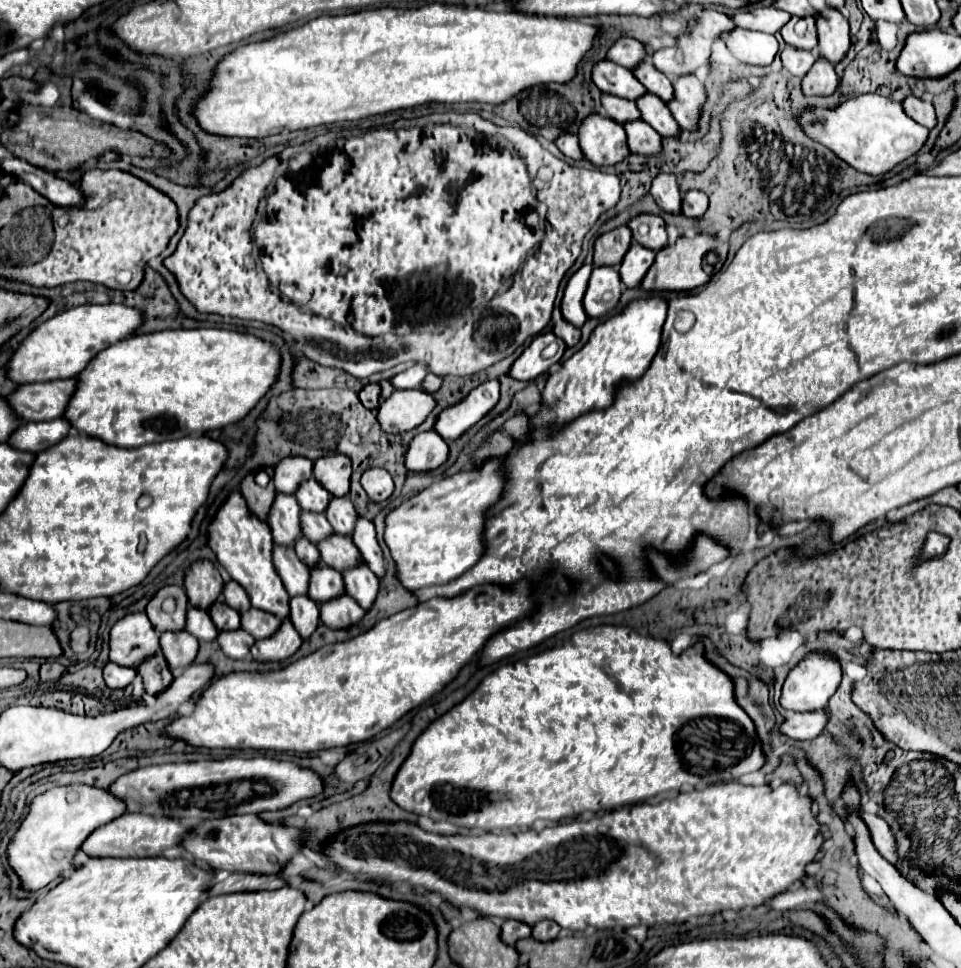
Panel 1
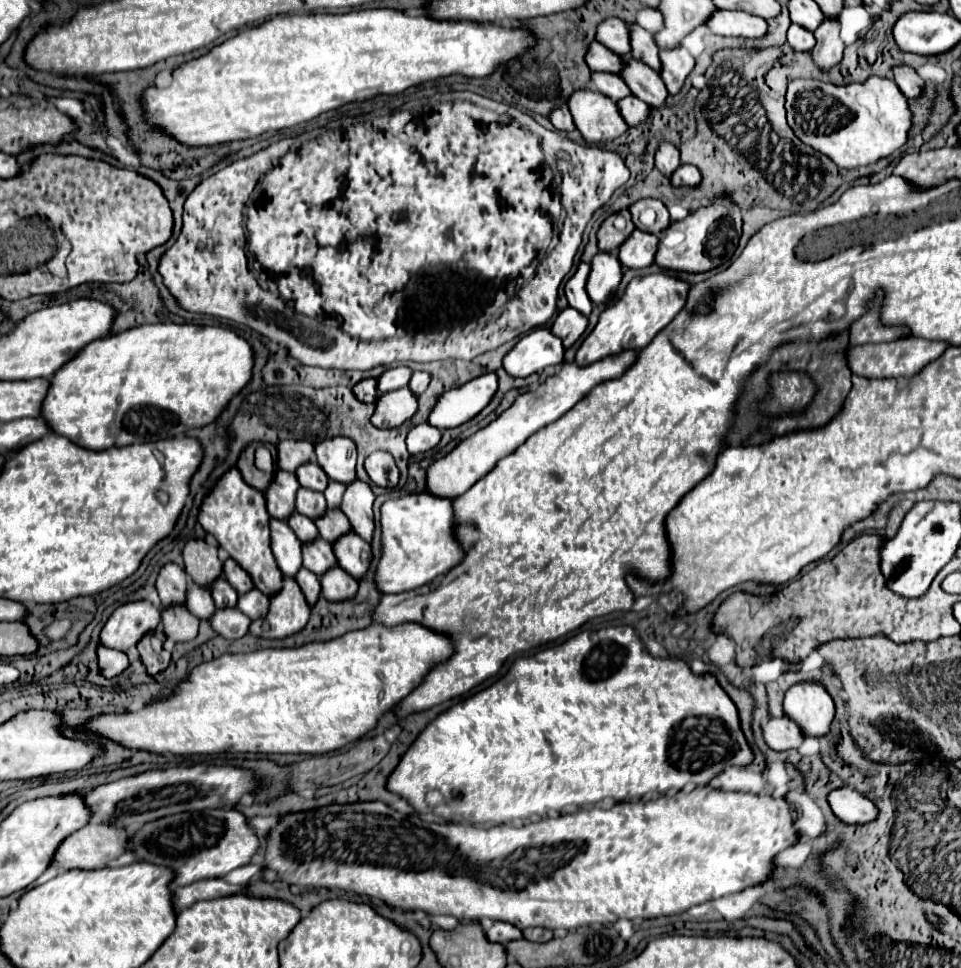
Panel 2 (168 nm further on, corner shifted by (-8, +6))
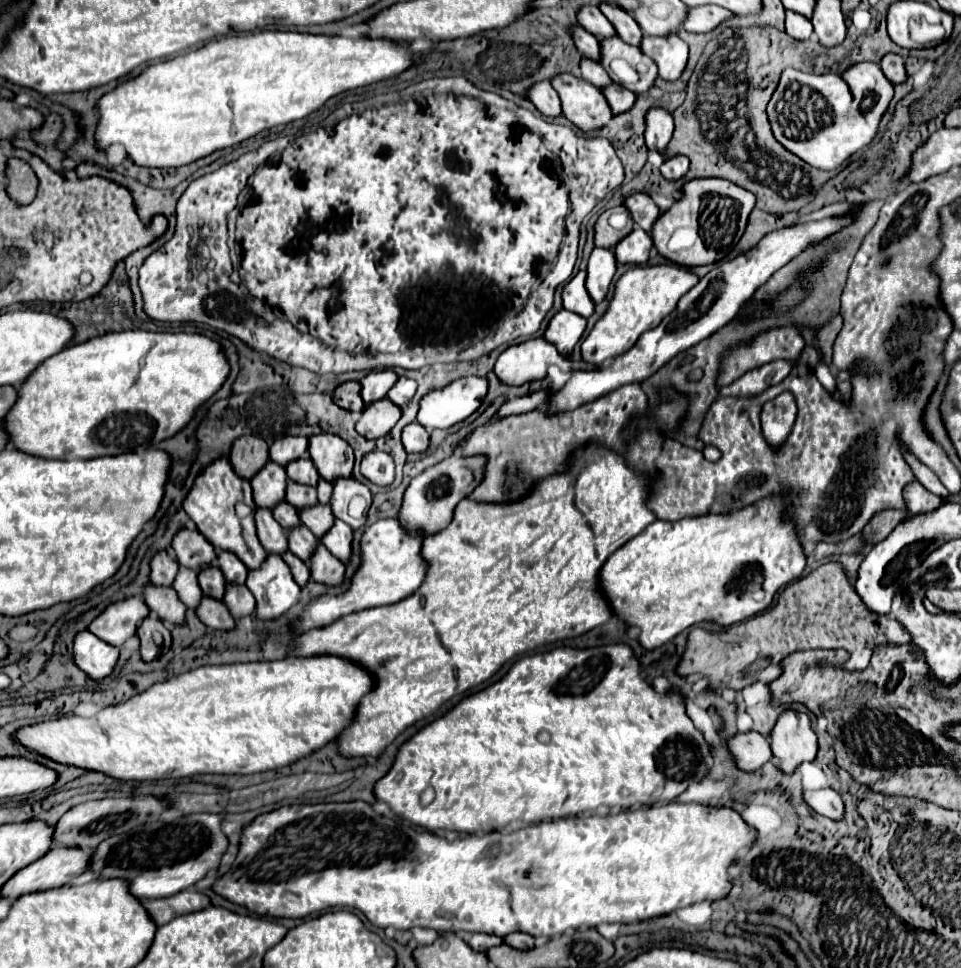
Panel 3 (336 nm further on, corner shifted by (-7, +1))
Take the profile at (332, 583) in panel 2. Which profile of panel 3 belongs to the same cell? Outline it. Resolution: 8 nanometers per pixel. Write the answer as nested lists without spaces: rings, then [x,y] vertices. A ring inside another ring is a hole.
[[[319,544],[317,552],[309,560],[309,564],[311,564],[311,578],[315,582],[325,584],[329,588],[337,588],[343,584],[345,564],[341,564],[337,558],[333,558],[333,554],[323,544]]]

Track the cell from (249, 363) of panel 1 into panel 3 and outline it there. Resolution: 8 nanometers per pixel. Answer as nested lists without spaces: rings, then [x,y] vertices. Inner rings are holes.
[[[147,330],[109,332],[81,344],[71,344],[65,352],[45,360],[37,370],[21,386],[21,400],[13,406],[5,428],[13,432],[13,444],[19,450],[61,460],[155,448],[159,442],[181,432],[231,374],[229,360],[219,342],[203,334]]]

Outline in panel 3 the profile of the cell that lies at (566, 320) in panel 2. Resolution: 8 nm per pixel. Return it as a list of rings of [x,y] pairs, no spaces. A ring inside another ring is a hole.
[[[559,310],[547,330],[545,330],[545,340],[547,342],[553,342],[557,346],[557,350],[569,358],[571,356],[571,350],[573,346],[579,342],[579,338],[583,336],[585,332],[585,318],[579,316],[579,314],[573,314],[569,310]]]

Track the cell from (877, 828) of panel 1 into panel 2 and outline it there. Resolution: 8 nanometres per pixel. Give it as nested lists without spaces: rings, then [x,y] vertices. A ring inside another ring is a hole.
[[[840,787],[830,791],[828,805],[832,807],[834,815],[844,823],[868,823],[878,813],[874,803],[852,787]]]

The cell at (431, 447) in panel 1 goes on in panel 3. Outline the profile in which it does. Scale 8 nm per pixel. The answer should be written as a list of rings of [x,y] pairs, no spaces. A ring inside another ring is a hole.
[[[413,422],[403,428],[403,448],[407,454],[427,452],[429,444],[431,444],[431,436],[419,422]]]

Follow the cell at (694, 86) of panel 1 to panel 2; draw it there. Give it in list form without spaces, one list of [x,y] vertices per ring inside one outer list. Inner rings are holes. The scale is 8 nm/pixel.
[[[678,45],[674,47],[674,51],[660,49],[660,59],[662,59],[662,71],[660,71],[662,81],[668,93],[676,95],[684,85],[688,73],[694,69],[694,57],[686,51],[686,47]]]

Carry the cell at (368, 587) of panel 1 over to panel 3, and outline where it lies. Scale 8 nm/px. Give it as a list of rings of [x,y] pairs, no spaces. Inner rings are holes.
[[[335,520],[333,528],[325,538],[321,538],[321,544],[343,564],[351,560],[351,544],[353,544],[353,530],[343,520]]]

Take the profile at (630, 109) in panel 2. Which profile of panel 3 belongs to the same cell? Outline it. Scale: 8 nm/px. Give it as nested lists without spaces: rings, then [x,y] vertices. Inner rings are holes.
[[[611,84],[609,88],[603,88],[603,94],[615,114],[623,114],[623,112],[631,110],[637,100],[637,96],[633,92],[629,92],[627,88],[623,88],[619,84]]]

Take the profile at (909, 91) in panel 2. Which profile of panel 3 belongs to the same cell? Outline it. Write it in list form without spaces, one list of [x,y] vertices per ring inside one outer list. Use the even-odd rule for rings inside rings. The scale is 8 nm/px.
[[[887,54],[881,60],[881,70],[883,74],[893,82],[893,84],[903,84],[907,80],[907,70],[905,70],[905,62],[901,56],[897,54]]]

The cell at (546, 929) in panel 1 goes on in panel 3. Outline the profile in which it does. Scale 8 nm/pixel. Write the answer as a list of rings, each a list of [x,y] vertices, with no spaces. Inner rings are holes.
[[[513,932],[513,934],[507,934],[505,936],[505,944],[513,946],[513,948],[527,950],[527,948],[533,948],[535,946],[535,938],[529,936],[529,934],[523,934],[523,932]]]

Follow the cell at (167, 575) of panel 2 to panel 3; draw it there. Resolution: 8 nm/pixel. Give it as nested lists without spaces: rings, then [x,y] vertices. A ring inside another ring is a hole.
[[[157,552],[151,560],[151,582],[155,586],[171,586],[179,572],[179,564],[167,552]]]

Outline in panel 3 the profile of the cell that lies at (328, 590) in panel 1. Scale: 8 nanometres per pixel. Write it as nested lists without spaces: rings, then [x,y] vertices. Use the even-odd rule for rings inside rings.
[[[301,526],[301,528],[293,528],[293,532],[287,534],[289,536],[289,550],[301,558],[303,562],[309,562],[309,558],[313,556],[313,552],[319,546],[319,538],[315,538],[309,528]]]

